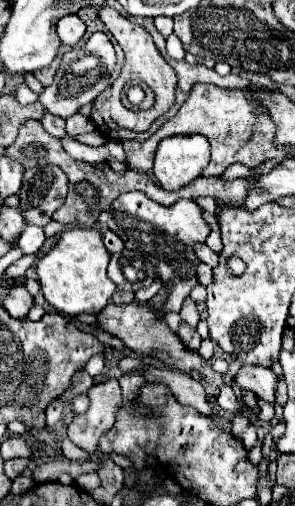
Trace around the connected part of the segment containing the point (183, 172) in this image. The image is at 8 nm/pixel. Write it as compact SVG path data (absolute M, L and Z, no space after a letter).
M201 134L169 136L159 142L153 160L153 180L165 190L177 190L201 176L209 162L209 142Z

